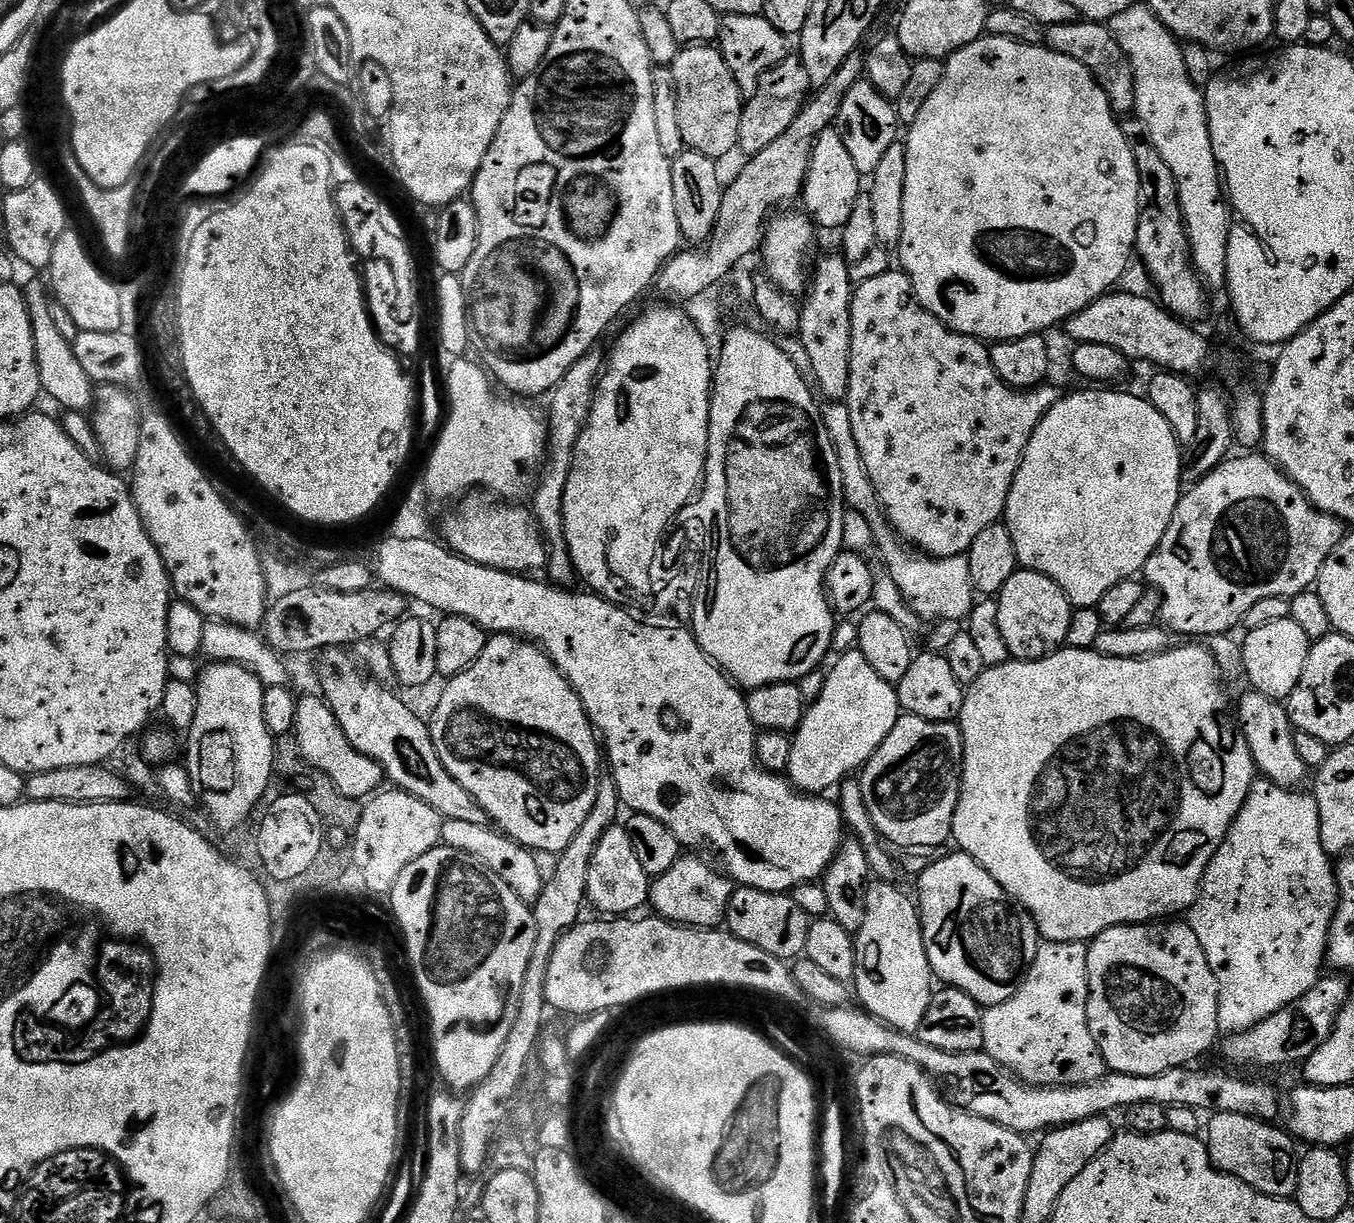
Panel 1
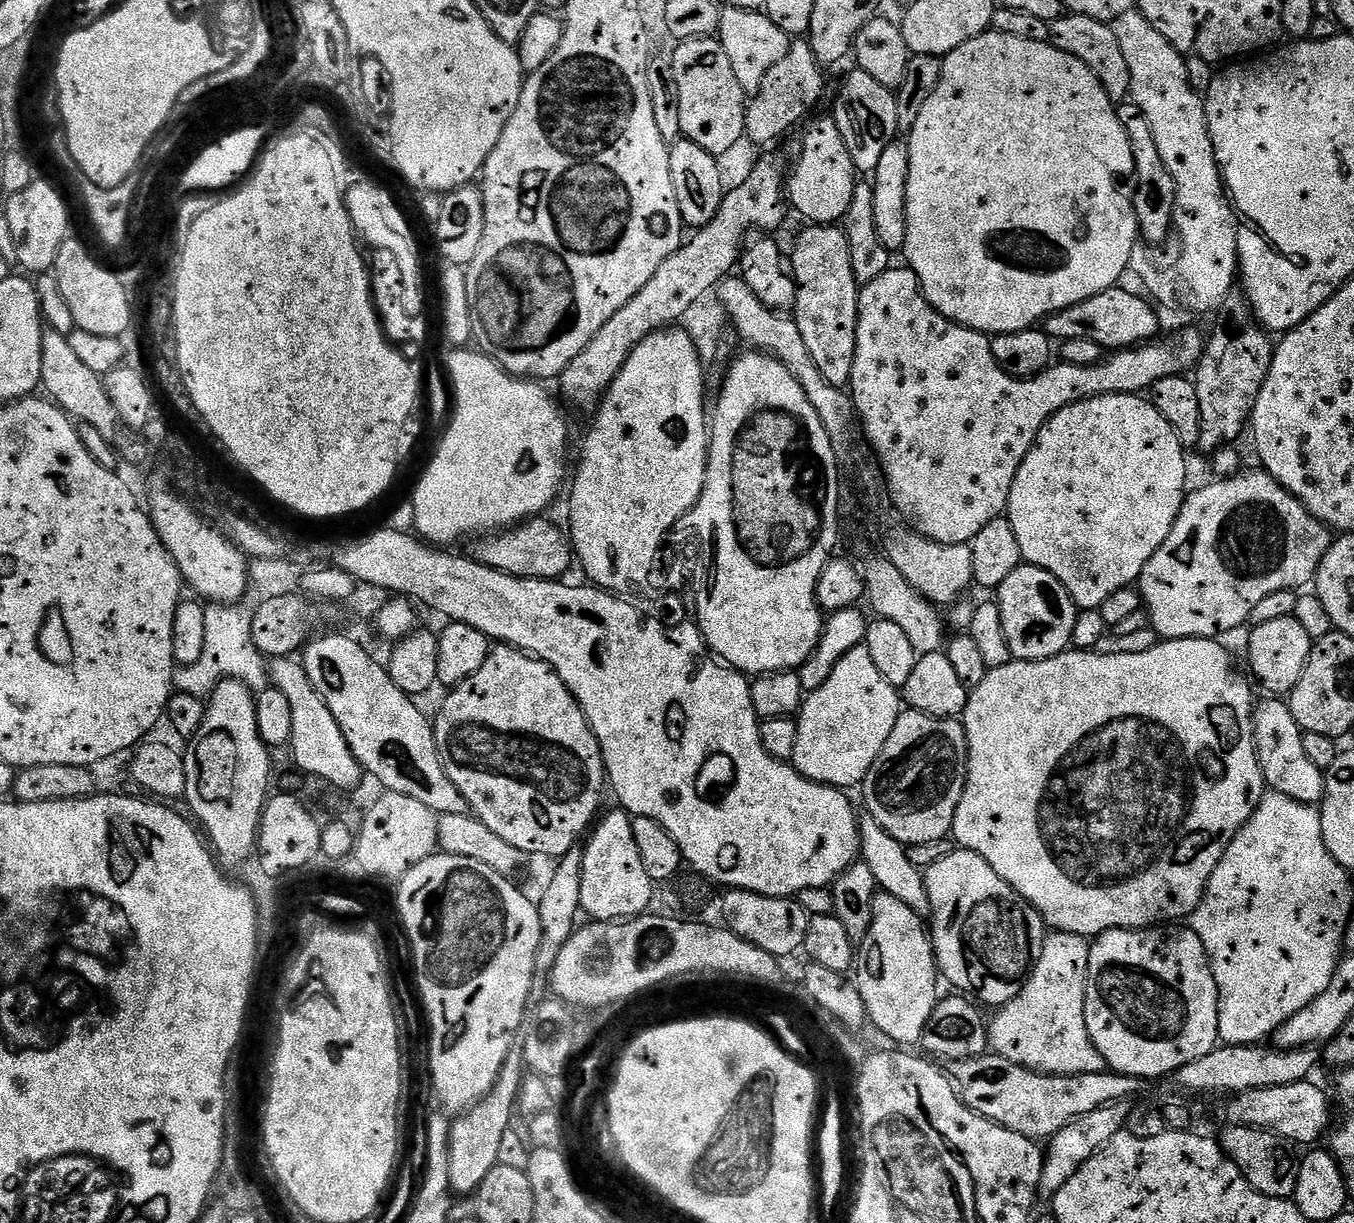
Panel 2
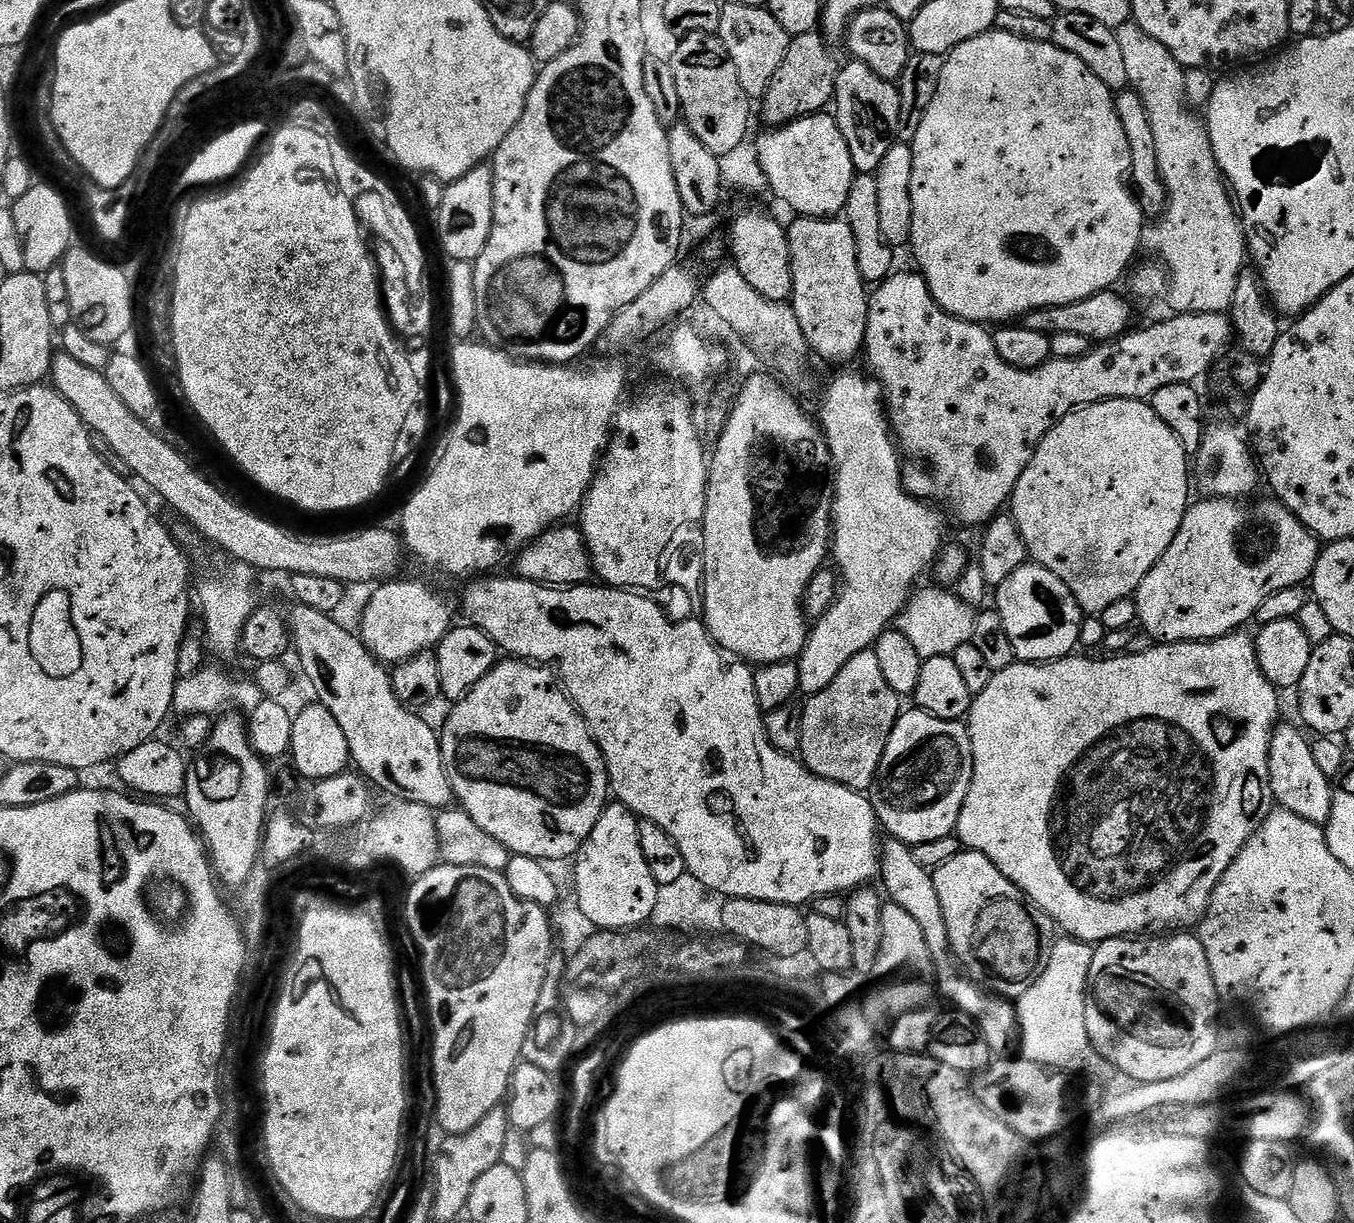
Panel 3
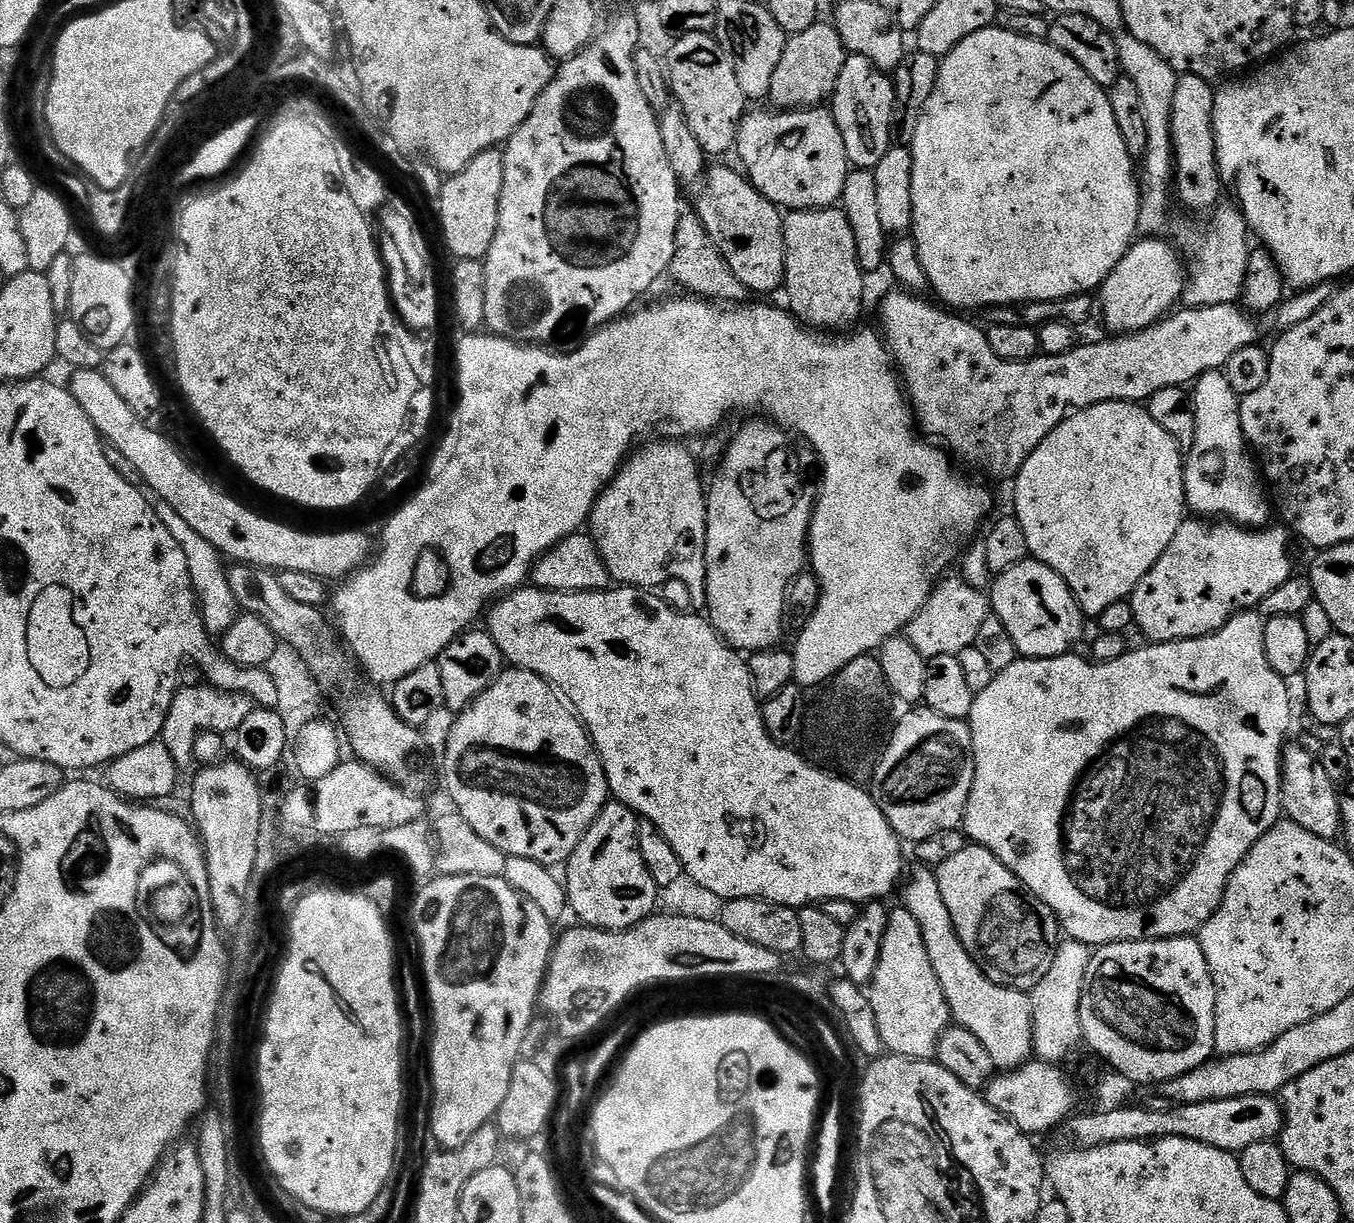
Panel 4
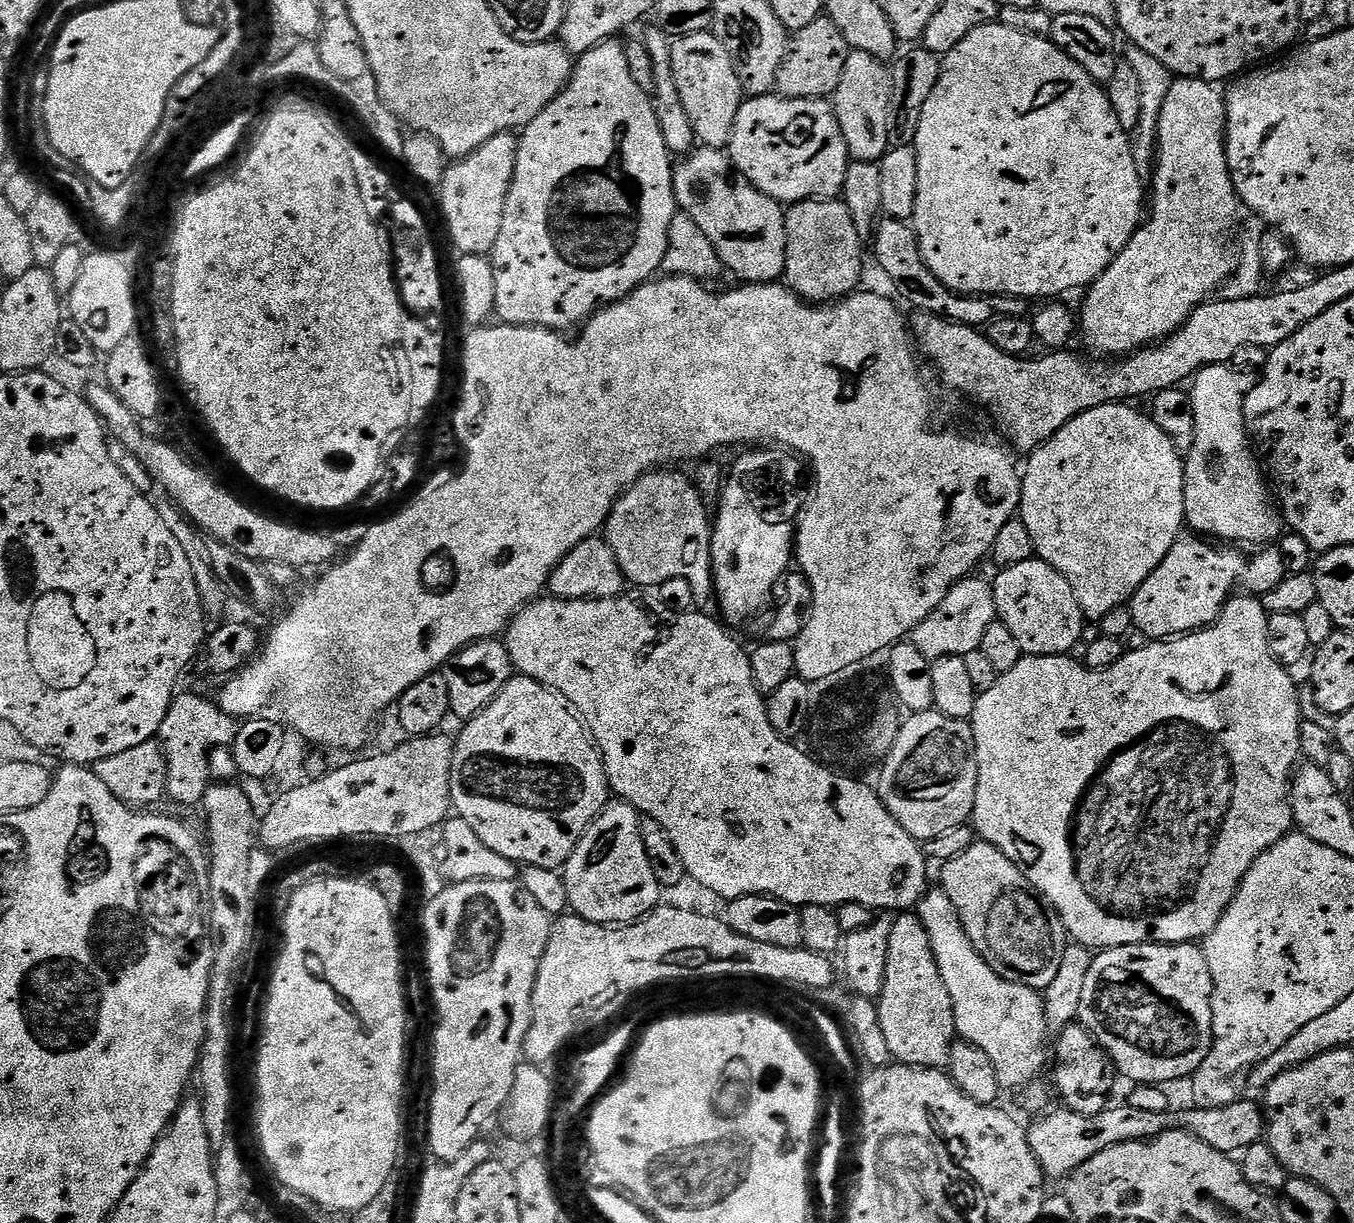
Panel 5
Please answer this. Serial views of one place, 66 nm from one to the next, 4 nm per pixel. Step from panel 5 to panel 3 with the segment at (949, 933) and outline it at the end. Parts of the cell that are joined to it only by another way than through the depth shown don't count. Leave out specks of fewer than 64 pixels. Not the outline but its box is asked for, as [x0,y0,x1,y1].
[879,839,1017,1054]

